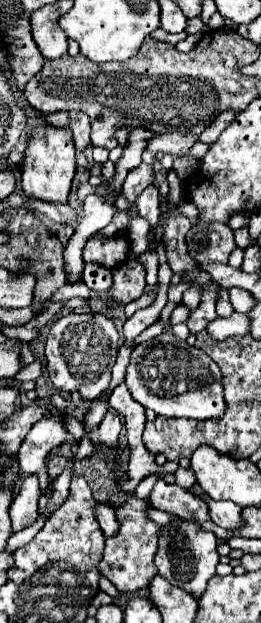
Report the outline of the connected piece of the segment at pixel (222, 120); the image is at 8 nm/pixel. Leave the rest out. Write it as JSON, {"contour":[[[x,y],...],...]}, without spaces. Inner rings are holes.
{"contour":[[[226,110],[224,114],[220,114],[206,130],[204,130],[204,134],[200,134],[200,142],[206,142],[206,144],[212,144],[212,142],[216,142],[216,138],[222,134],[222,130],[224,128],[228,128],[228,124],[234,120],[234,112],[232,110]]]}

